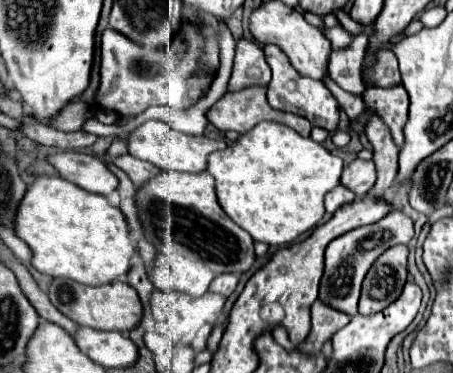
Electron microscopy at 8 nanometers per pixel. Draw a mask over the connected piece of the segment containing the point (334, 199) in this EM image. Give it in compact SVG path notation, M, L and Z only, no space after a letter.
M339 184L331 192L327 192L327 196L325 196L325 210L329 214L333 214L339 206L343 206L345 202L353 202L353 200L355 200L355 194L349 188L345 188L343 184Z

